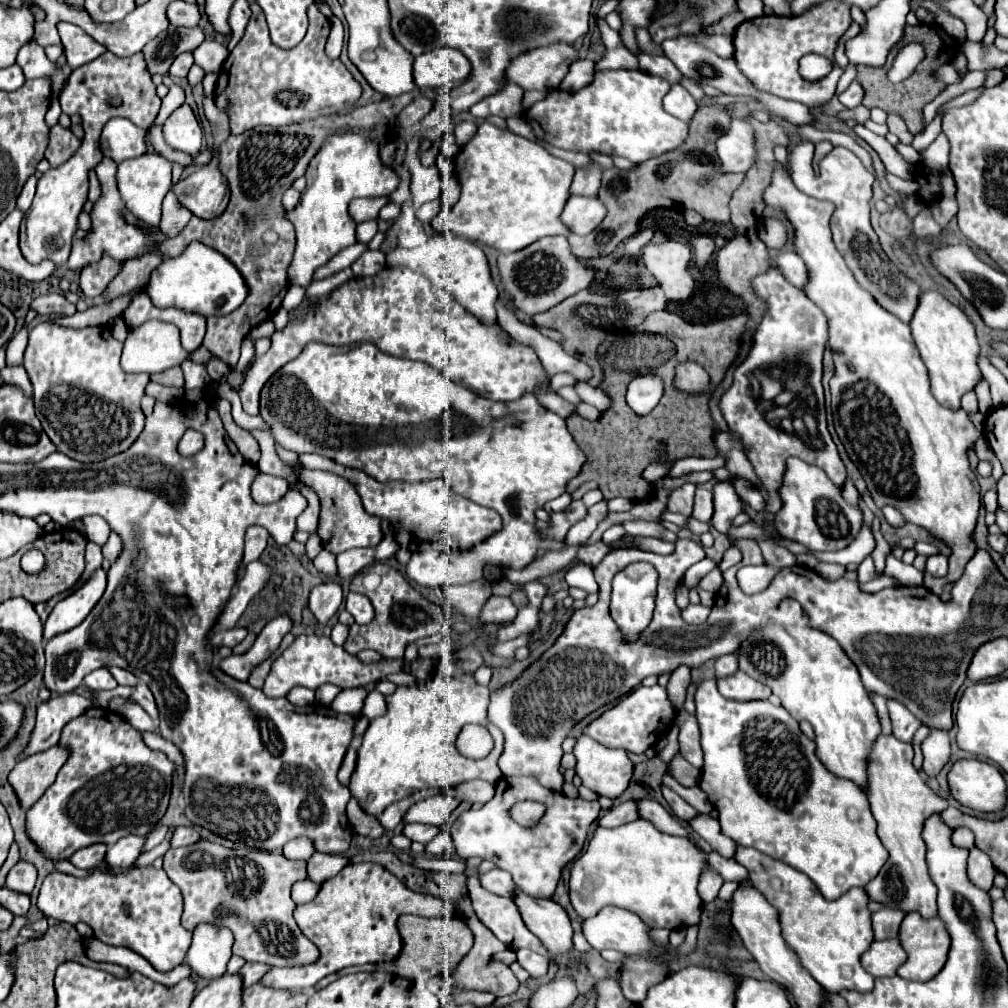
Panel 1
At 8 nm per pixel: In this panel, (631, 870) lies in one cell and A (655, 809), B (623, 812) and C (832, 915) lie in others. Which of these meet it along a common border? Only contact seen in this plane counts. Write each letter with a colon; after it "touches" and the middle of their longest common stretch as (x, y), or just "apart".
A: touches (669, 833)
B: touches (617, 826)
C: touches (744, 866)

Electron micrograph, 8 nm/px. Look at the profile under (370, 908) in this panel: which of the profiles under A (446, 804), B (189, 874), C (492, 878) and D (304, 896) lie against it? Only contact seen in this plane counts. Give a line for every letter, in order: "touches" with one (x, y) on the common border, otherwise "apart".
A: apart
B: touches (307, 939)
C: apart
D: touches (312, 899)

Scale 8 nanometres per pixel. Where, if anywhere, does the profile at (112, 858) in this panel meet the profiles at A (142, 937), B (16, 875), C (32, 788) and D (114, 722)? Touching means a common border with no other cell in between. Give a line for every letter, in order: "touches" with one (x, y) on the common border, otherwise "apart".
A: touches (117, 867)
B: apart
C: apart
D: touches (128, 835)

